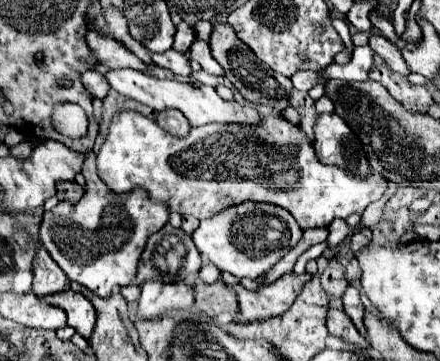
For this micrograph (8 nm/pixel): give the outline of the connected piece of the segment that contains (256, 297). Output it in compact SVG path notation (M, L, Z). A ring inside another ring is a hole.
M287 273L279 277L275 283L261 287L259 291L247 291L243 285L233 285L239 299L239 321L237 323L253 323L283 315L299 295L305 281L311 275L295 275Z

